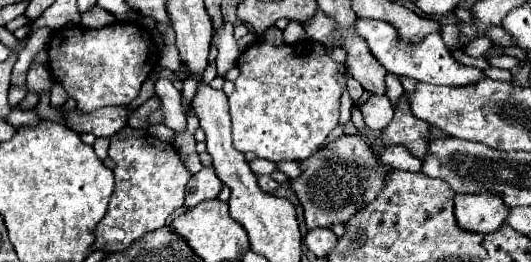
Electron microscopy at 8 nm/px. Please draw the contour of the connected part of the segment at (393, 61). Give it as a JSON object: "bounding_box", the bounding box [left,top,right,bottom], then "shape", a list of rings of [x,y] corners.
{"bounding_box":[354,19,484,87],"shape":[[[356,19],[354,23],[356,35],[362,37],[370,49],[370,53],[380,61],[380,65],[398,77],[412,77],[416,81],[432,83],[432,85],[450,85],[450,87],[460,87],[460,85],[472,85],[484,79],[484,73],[476,67],[466,67],[458,63],[448,47],[442,41],[440,31],[434,31],[426,35],[424,41],[420,43],[408,43],[400,41],[396,27],[392,27],[386,21],[376,21],[376,19]]]}

